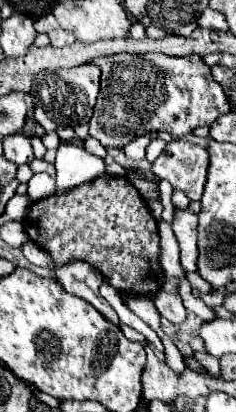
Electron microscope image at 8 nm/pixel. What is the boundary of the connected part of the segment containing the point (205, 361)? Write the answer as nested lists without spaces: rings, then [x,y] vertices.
[[[195,353],[195,359],[215,377],[219,377],[219,359],[215,359],[213,355],[207,355],[207,353]]]

